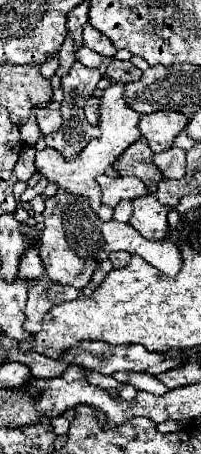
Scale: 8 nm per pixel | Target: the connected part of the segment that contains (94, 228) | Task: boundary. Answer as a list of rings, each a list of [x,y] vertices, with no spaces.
[[[59,188],[55,196],[45,198],[43,222],[45,222],[45,230],[41,232],[41,238],[39,238],[41,242],[39,254],[45,264],[47,276],[57,284],[85,288],[97,264],[117,250],[125,250],[129,254],[137,254],[145,258],[151,266],[159,268],[167,276],[175,276],[181,270],[181,252],[177,250],[175,244],[167,240],[157,240],[157,242],[147,240],[131,224],[123,224],[117,220],[103,222],[93,212],[87,198],[71,196],[67,190]]]

